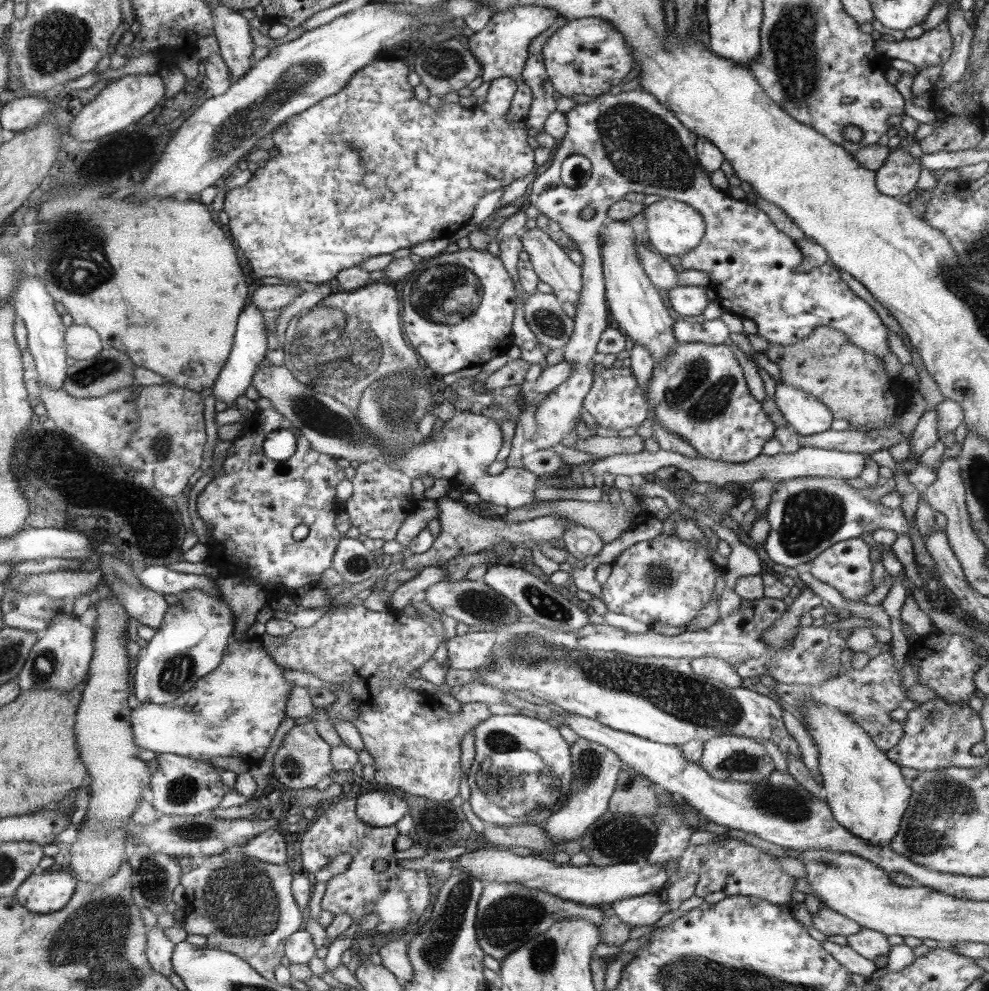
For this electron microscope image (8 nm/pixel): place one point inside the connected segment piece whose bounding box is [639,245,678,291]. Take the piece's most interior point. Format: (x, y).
(660, 271)

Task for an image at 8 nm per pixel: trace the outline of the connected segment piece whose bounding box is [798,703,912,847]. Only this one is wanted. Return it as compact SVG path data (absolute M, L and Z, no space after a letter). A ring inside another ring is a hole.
M805 703L798 710L808 725L808 732L816 741L819 750L818 773L822 774L824 798L832 809L836 821L843 824L852 834L864 839L874 846L889 846L890 840L898 834L902 816L908 808L912 787L904 781L901 766L887 757L884 750L876 746L875 740L858 722L848 718L848 714L836 711L825 705Z

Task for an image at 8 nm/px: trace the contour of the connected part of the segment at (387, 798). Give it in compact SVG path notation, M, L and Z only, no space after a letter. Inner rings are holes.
M390 787L356 797L358 817L375 828L390 828L408 812L408 803Z

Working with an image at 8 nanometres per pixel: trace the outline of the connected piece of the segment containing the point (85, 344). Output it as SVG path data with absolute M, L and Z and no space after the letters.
M73 324L65 332L66 352L77 361L94 358L103 348L100 335L87 326Z

